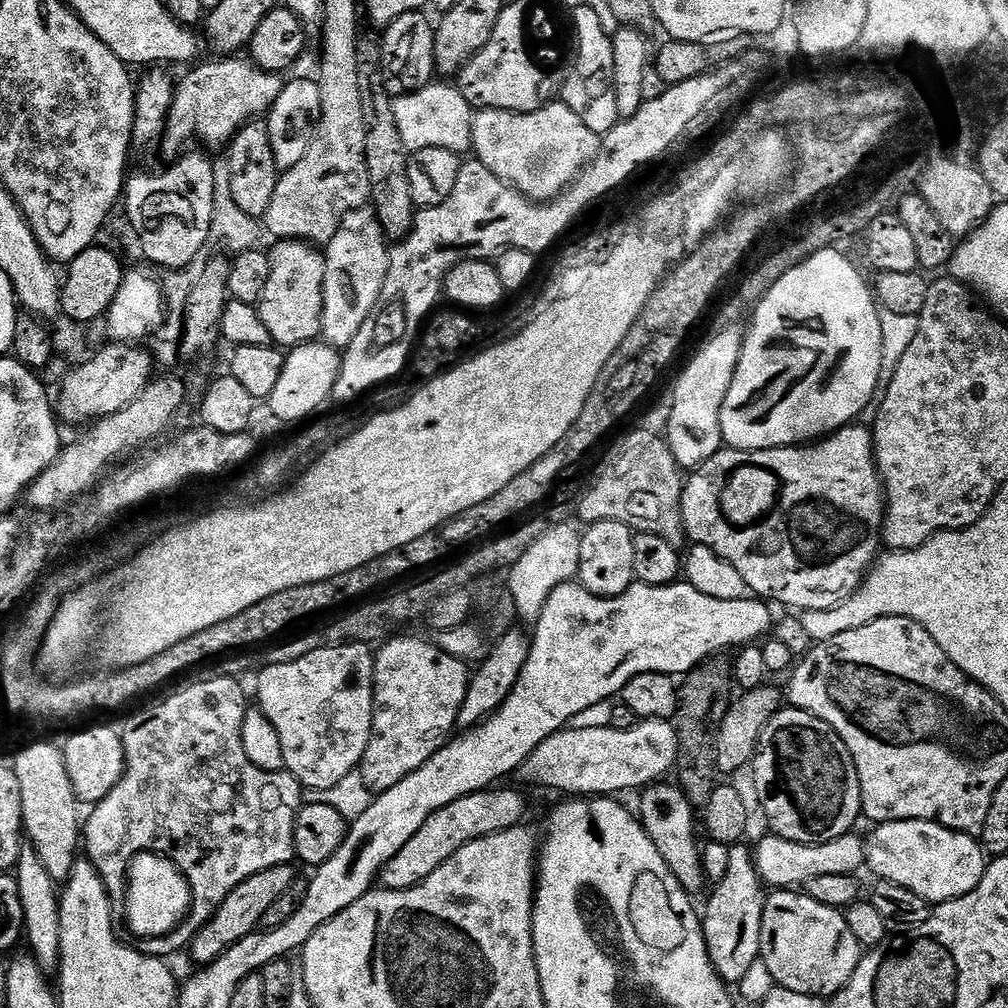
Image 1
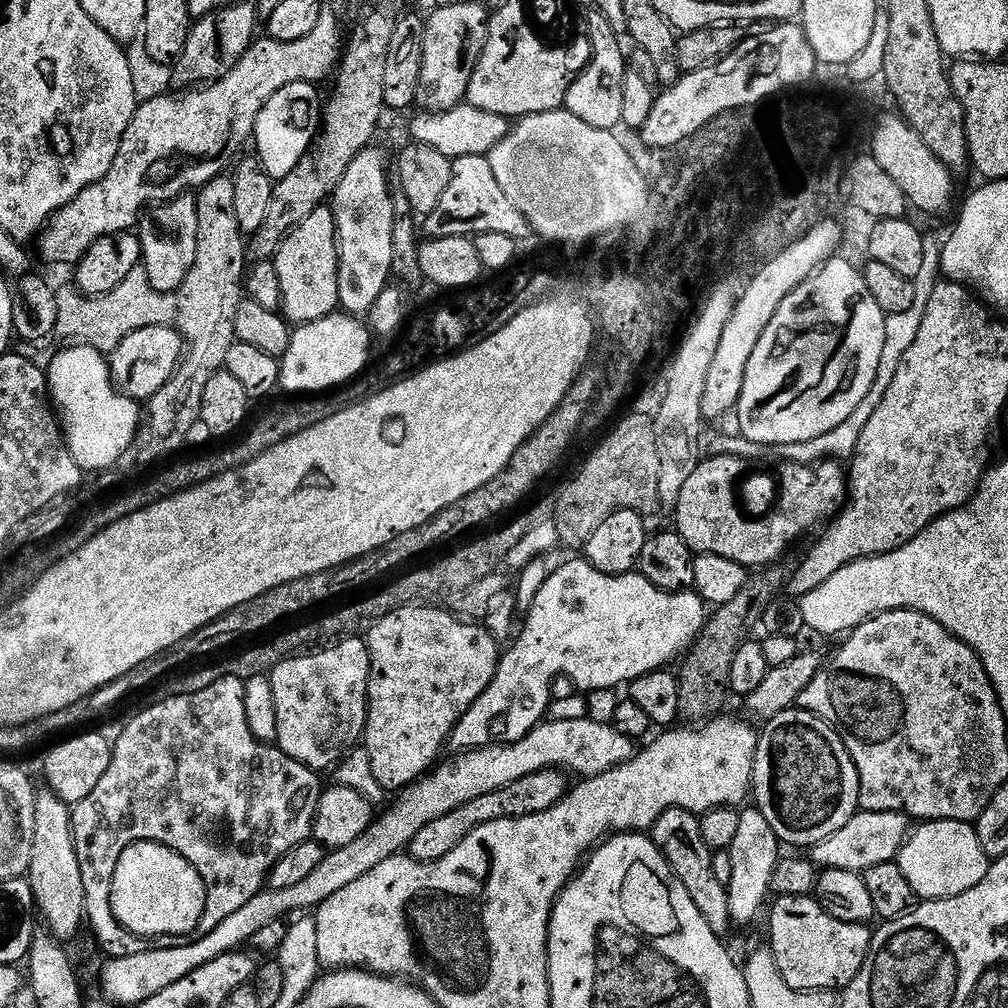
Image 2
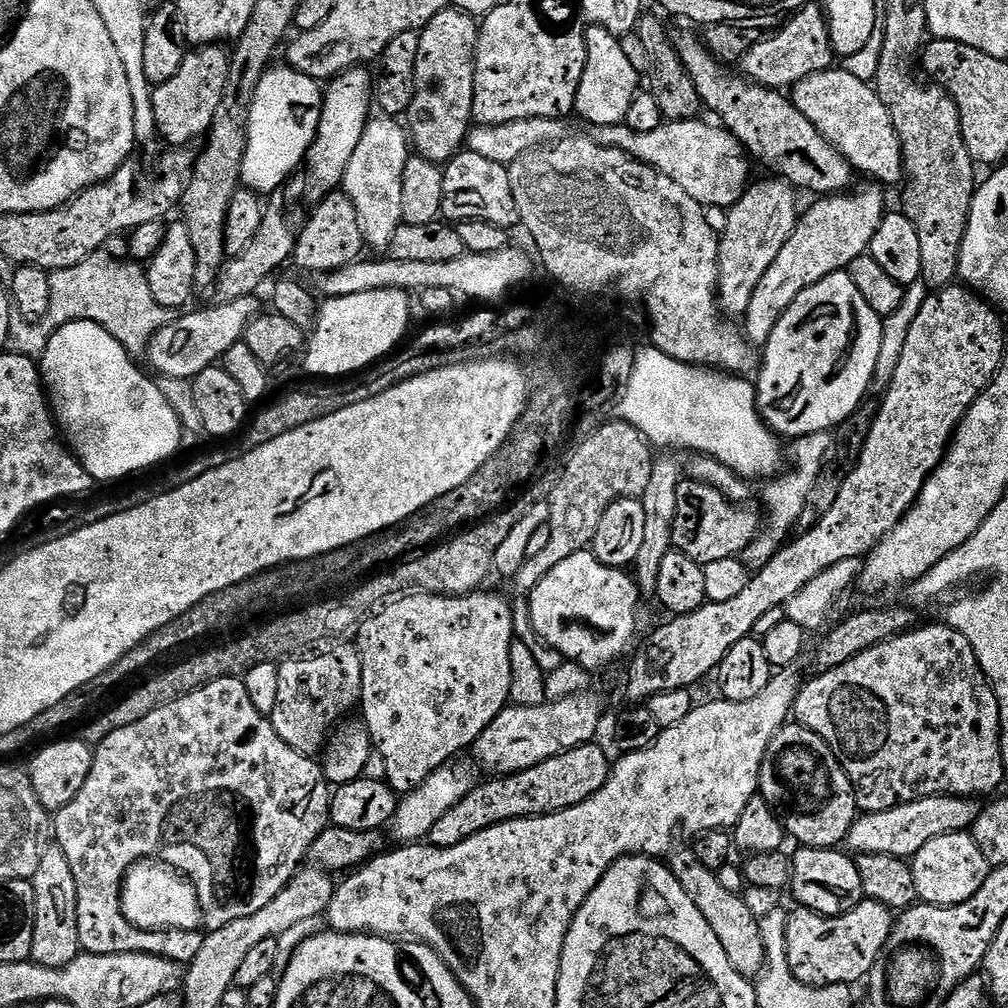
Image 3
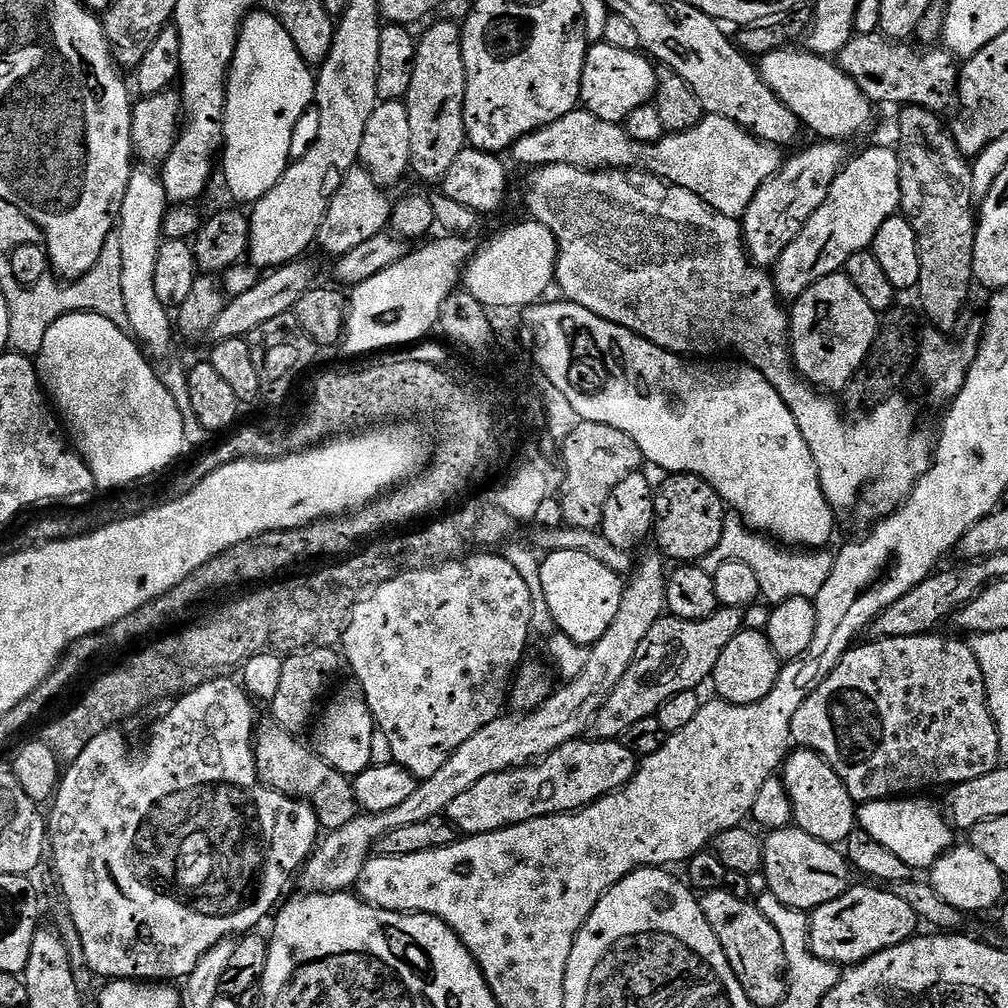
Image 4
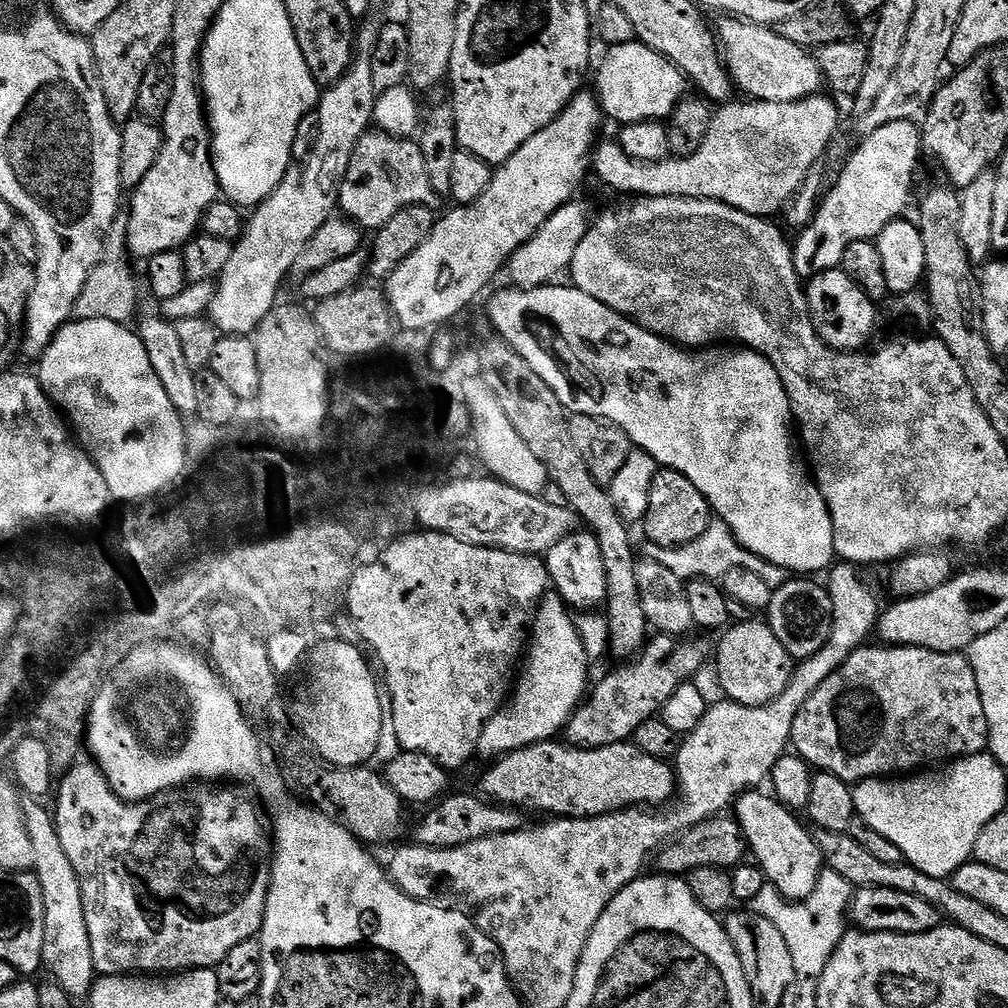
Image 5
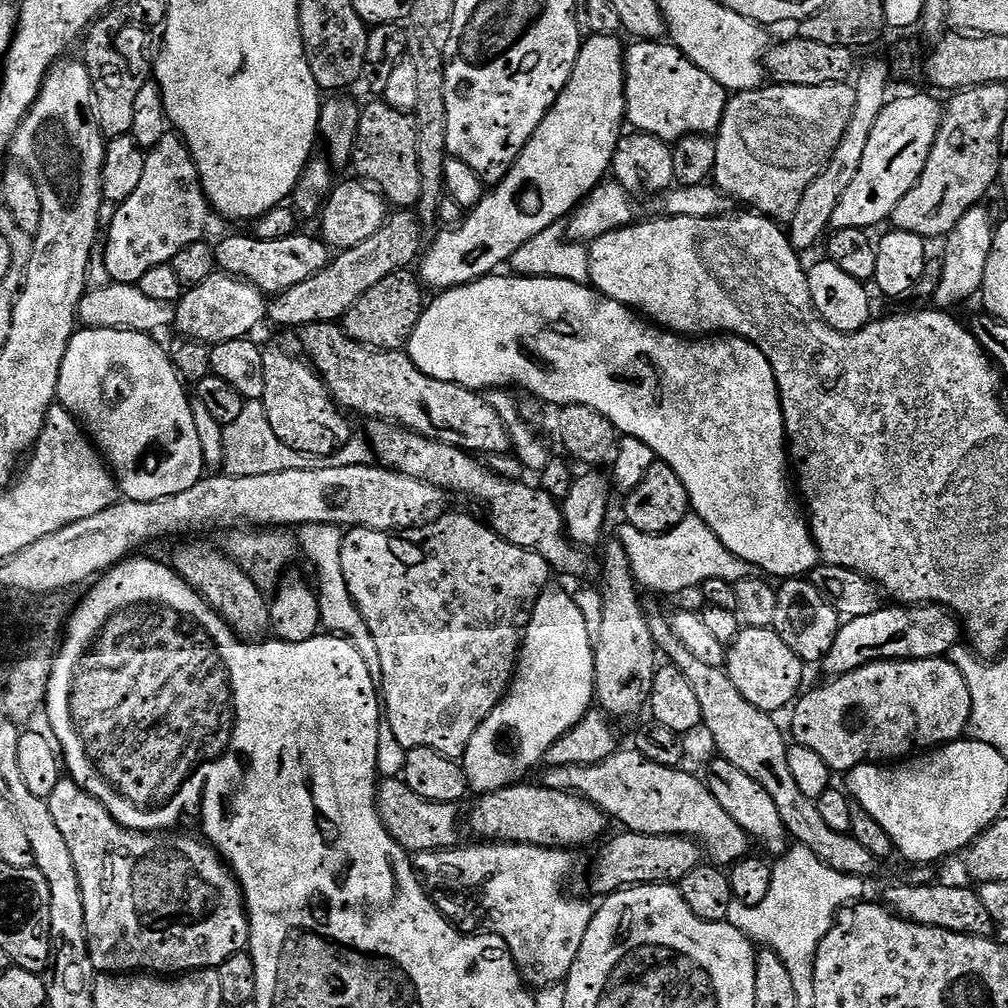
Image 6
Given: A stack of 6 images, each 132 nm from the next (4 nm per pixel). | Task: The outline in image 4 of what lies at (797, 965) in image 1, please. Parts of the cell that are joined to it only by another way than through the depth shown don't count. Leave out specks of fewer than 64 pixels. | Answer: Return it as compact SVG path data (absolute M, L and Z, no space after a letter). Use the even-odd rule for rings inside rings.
M880 886L872 887L876 888L860 888L856 893L853 891L834 902L824 904L821 908L812 909L808 922L808 941L812 953L820 960L837 966L855 966L917 935L916 927L921 927L922 922L914 914L914 906L910 906L910 902L902 902L902 898L898 898L895 891L885 890Z

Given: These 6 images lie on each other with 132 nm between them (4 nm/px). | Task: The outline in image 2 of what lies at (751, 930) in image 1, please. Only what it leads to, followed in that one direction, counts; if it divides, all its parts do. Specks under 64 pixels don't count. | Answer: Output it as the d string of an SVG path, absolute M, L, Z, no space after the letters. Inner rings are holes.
M745 807L740 812L738 834L733 844L727 848L731 859L731 879L727 886L730 914L733 925L752 924L760 916L760 911L769 903L768 896L772 892L774 870L782 859L782 845L774 834L774 826L770 826L759 808ZM749 807L749 808L748 808ZM748 808L748 809L747 809ZM768 900L768 901L767 901Z

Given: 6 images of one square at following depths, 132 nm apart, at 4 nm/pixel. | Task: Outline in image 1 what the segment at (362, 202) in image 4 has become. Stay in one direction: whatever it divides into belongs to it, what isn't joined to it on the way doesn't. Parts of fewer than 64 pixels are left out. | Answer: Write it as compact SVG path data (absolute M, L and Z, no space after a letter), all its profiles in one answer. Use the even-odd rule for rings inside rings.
M276 240L268 252L270 279L258 305L262 322L270 330L272 344L291 350L299 344L311 344L322 333L324 313L324 253L303 240Z

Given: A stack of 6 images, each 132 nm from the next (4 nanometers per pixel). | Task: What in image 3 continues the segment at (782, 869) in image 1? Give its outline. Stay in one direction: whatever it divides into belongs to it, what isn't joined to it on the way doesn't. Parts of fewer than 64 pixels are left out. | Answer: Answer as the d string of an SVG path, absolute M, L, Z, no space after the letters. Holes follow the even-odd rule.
M931 796L918 798L909 804L894 806L881 812L866 812L857 815L848 831L846 848L849 853L865 856L866 854L890 854L901 858L911 858L934 838L946 834L968 832L978 818L982 804L979 799L967 796Z

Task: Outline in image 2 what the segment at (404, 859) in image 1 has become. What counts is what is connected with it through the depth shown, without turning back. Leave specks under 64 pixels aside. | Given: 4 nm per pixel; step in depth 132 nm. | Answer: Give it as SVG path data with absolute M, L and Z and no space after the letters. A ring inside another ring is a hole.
M559 770L530 774L502 790L494 790L494 794L482 794L482 798L474 798L474 802L466 802L466 806L458 806L458 810L450 810L450 814L442 814L442 818L434 818L430 826L418 830L418 834L412 839L410 845L412 859L420 860L423 864L433 864L435 860L446 858L446 854L450 854L454 846L458 846L473 830L486 822L494 822L502 818L513 820L550 810L559 800L563 800L569 791L570 784L564 780L567 780L565 773Z

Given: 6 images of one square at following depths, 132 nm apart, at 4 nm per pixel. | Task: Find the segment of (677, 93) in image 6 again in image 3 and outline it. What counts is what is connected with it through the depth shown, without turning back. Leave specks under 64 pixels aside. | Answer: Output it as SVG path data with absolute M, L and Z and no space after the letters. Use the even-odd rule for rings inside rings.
M592 26L586 31L586 70L576 95L577 117L588 123L588 126L601 128L611 124L623 124L630 114L630 102L634 102L636 93L642 88L642 73L634 70L630 58L620 45L620 37L610 34L603 26ZM641 82L641 84L640 84Z

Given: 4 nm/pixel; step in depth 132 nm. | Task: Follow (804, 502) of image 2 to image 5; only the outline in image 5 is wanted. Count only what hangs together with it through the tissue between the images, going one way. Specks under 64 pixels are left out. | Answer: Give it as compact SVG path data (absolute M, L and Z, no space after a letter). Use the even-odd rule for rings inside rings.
M673 468L657 471L654 486L650 486L650 506L646 509L646 518L642 525L644 536L650 543L657 544L657 549L660 550L686 546L687 543L694 542L696 538L701 538L713 520L714 513L708 507L702 490L698 490L698 486L694 486L694 482L690 482L690 478L678 474Z

